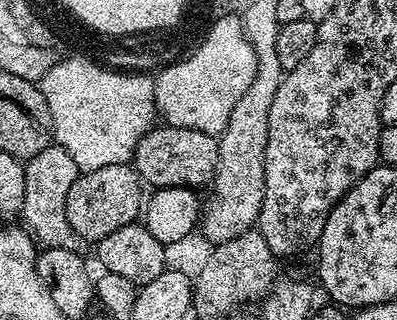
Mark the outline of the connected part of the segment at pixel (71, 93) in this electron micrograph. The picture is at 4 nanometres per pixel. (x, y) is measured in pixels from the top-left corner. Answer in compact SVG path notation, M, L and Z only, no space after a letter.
M68 56L63 57L43 76L40 89L48 100L48 112L54 125L53 141L70 153L72 160L76 160L79 171L104 168L108 164L127 164L133 159L138 141L156 122L154 78L144 73L101 70L80 62L75 56Z

